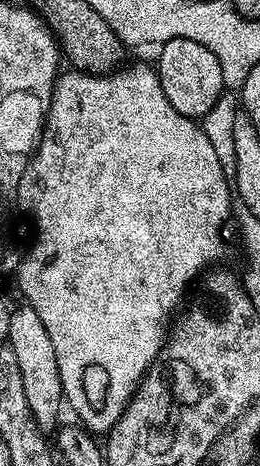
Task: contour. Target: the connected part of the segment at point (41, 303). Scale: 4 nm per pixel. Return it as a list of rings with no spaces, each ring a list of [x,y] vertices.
[[[126,65],[108,75],[90,75],[77,69],[67,72],[67,75],[66,72],[59,74],[58,82],[54,85],[54,99],[46,114],[46,122],[42,124],[42,140],[38,142],[34,157],[22,175],[21,190],[24,195],[26,191],[26,203],[30,206],[30,215],[34,218],[38,236],[27,249],[26,256],[18,267],[18,287],[26,298],[23,300],[34,310],[36,317],[44,321],[44,329],[52,341],[52,349],[56,349],[56,369],[60,369],[63,400],[68,404],[69,410],[71,407],[78,414],[77,422],[81,426],[95,436],[102,437],[113,429],[126,412],[142,378],[161,356],[168,338],[166,322],[174,310],[177,312],[183,306],[182,298],[186,295],[186,286],[194,278],[197,280],[207,269],[213,268],[217,264],[214,262],[225,253],[222,230],[225,229],[226,222],[229,224],[232,219],[232,183],[224,173],[202,126],[172,109],[172,101],[164,97],[158,72],[153,66]]]

